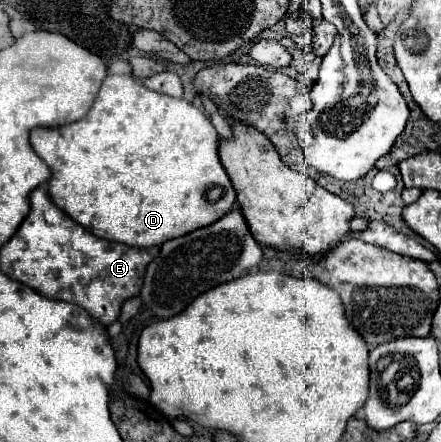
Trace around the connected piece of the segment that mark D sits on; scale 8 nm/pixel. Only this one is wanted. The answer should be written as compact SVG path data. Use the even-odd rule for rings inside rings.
M108 75L84 119L58 129L34 129L30 133L36 155L42 157L54 173L50 179L52 201L96 237L132 247L162 245L218 221L234 207L236 191L218 157L220 141L222 137L206 113L186 99L146 89L132 75ZM212 187L222 189L216 201L208 199Z

